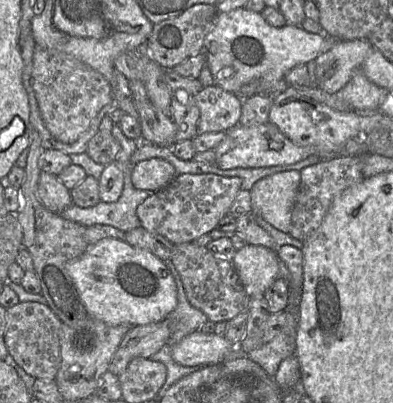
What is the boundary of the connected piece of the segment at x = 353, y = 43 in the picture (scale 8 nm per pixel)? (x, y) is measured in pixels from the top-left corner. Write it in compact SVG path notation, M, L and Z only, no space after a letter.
M366 38L336 41L329 50L320 53L315 60L315 85L328 93L338 92L351 79L354 71L361 68L372 48L373 45Z

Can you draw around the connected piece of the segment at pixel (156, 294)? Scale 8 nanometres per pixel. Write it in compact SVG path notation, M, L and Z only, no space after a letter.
M106 238L68 263L68 274L89 316L109 326L147 325L165 320L177 306L177 287L165 263L125 241Z

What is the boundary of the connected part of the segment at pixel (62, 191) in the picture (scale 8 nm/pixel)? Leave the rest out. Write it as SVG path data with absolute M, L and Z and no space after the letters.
M42 171L38 181L37 198L46 210L55 214L61 214L72 205L70 191L58 177Z

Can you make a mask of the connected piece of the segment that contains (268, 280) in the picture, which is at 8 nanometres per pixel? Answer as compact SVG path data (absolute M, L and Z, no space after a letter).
M246 244L236 251L232 264L250 298L264 297L265 291L279 277L279 258L276 251Z

